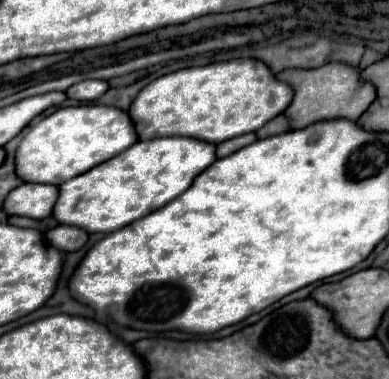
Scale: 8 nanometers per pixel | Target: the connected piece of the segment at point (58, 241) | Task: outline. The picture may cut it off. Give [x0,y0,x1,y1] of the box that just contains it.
[46,226,88,252]

